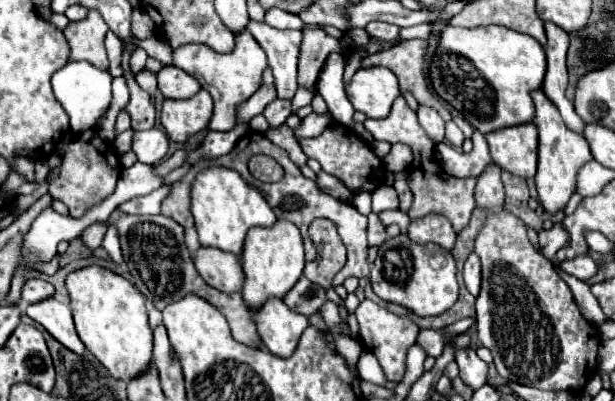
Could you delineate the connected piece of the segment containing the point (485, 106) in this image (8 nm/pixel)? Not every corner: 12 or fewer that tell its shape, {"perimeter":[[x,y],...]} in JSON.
{"perimeter":[[443,25],[433,91],[485,135],[533,119],[545,51]]}

